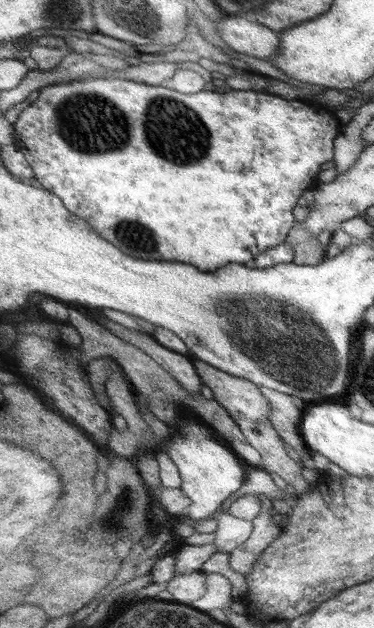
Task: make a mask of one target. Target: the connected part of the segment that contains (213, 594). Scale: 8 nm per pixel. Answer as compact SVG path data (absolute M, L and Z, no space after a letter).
M208 573L208 593L196 603L196 606L203 612L214 611L214 609L228 609L234 605L232 595L232 581L222 573Z

